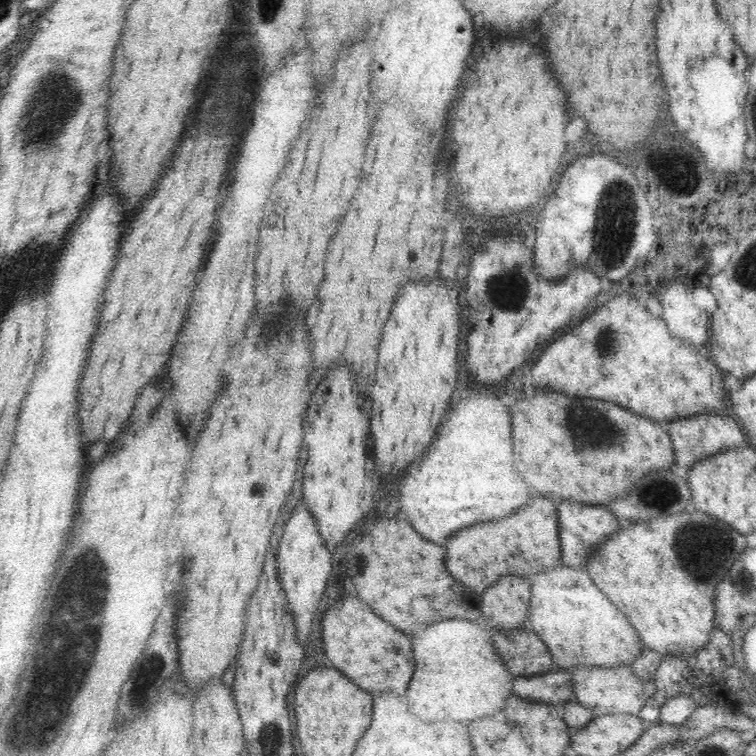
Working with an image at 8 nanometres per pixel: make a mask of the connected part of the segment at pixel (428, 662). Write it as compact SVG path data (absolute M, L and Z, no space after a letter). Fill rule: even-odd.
M453 618L437 622L410 638L416 668L406 698L418 718L476 720L492 716L506 704L506 696L512 694L514 675L500 658L489 633L489 629L482 630L476 622Z

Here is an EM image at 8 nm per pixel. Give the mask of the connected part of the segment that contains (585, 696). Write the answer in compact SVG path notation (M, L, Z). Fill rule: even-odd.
M581 665L571 671L571 682L576 702L589 708L596 717L602 715L644 715L651 707L650 698L645 694L644 681L633 674L630 665L616 665L606 668L602 665Z

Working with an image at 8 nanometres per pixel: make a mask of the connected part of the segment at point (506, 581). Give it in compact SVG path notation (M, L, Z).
M504 576L482 594L482 616L490 627L509 631L528 627L530 582L518 576Z

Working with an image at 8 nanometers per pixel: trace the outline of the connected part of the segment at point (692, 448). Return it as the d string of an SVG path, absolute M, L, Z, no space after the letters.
M707 412L700 413L698 416L678 418L678 420L670 422L668 434L670 434L673 444L674 466L672 466L672 470L686 482L689 470L695 462L726 449L749 446L745 432L740 427L738 421L729 413Z

